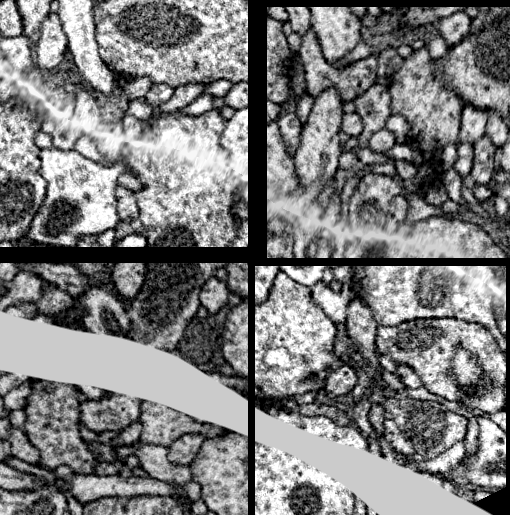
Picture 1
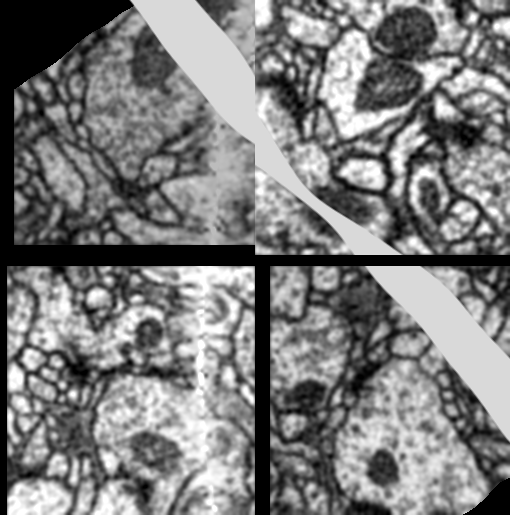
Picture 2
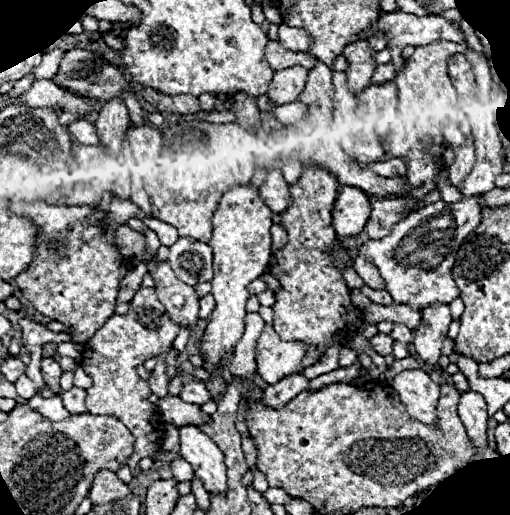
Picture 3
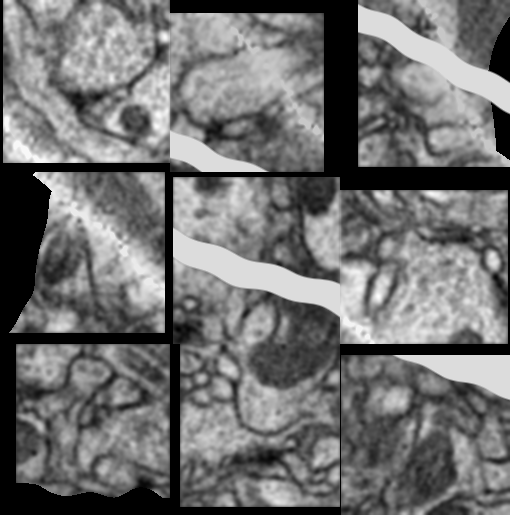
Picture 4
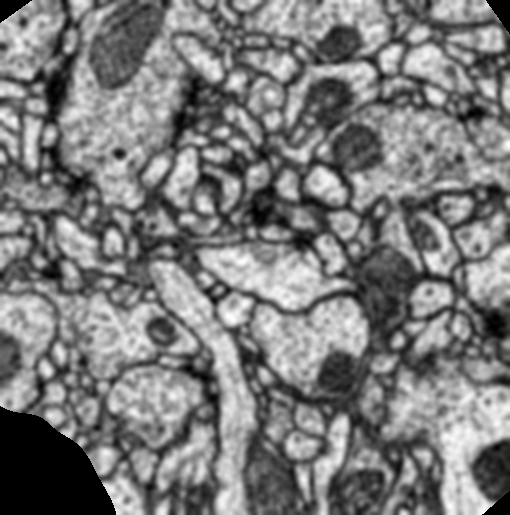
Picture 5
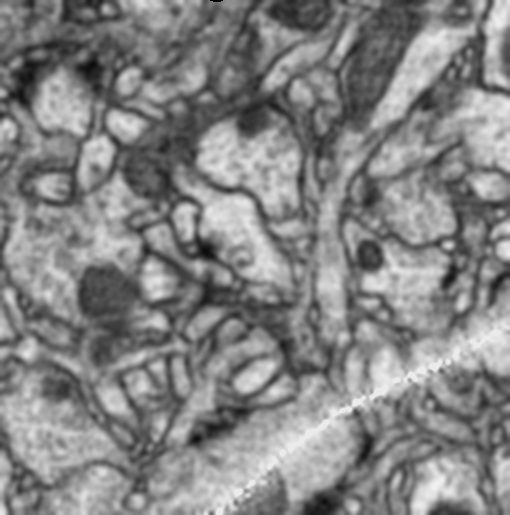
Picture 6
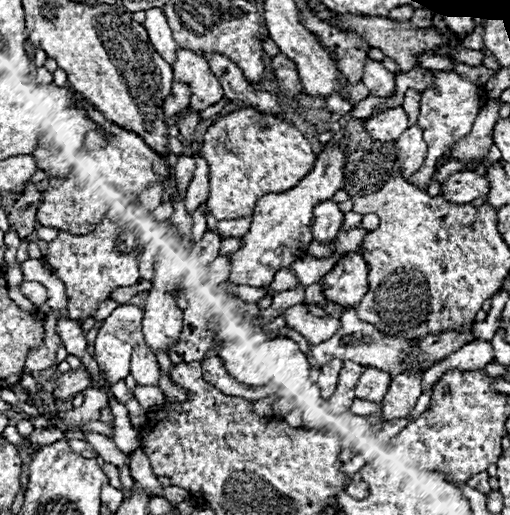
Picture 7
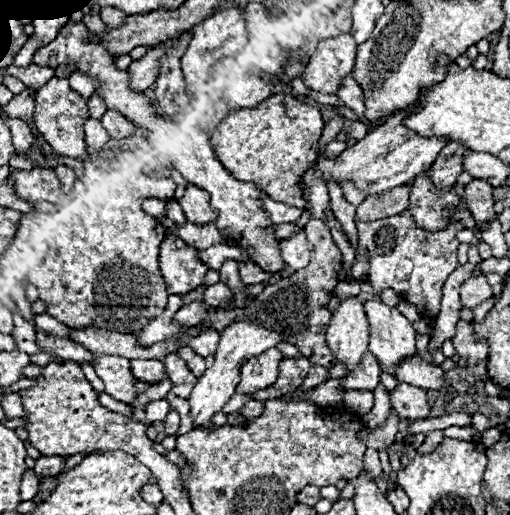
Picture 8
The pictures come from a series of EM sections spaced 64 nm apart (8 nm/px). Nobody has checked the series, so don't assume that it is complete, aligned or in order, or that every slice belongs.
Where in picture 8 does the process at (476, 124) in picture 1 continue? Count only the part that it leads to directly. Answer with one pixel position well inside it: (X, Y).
(476, 291)

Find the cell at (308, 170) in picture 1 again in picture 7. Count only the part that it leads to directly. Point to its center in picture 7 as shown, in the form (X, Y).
(280, 233)

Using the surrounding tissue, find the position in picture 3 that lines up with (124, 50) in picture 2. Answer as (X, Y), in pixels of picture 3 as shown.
(358, 488)

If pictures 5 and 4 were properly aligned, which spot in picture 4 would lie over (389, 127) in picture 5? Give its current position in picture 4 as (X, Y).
(361, 480)

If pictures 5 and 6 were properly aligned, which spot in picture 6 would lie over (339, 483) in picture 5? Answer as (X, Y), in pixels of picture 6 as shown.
(311, 30)

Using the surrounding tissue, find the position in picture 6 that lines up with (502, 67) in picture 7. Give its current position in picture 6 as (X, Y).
(8, 65)

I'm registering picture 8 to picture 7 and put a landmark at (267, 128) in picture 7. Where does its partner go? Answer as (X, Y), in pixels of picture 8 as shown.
(255, 114)

